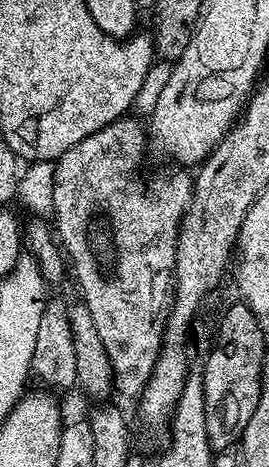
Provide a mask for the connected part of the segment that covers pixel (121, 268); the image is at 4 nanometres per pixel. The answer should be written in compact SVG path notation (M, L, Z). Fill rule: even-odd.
M124 117L118 119L117 121L113 121L109 125L105 125L105 129L101 129L94 135L90 135L89 137L85 137L85 141L77 141L77 145L73 145L73 149L69 149L64 155L58 159L58 161L54 164L54 174L55 180L53 181L53 226L57 232L57 238L65 248L66 258L69 260L70 266L73 268L73 275L75 271L75 279L79 282L79 291L81 294L82 302L86 303L87 308L89 309L89 313L93 313L93 321L97 325L97 334L100 335L102 343L105 344L105 353L109 353L109 361L111 362L111 368L113 369L113 373L115 374L115 385L114 390L116 392L119 391L123 395L132 395L132 397L138 397L143 394L143 390L145 389L145 385L149 381L149 377L153 373L153 369L157 365L157 357L161 353L161 349L163 348L163 334L165 333L165 329L167 328L167 318L171 316L171 304L175 301L175 258L177 257L177 241L179 240L179 227L183 223L183 216L187 214L187 210L189 209L189 205L191 204L191 195L195 192L195 184L193 182L192 172L187 172L190 170L187 169L175 169L179 171L167 171L164 175L155 175L152 179L143 180L141 176L139 176L139 170L143 167L143 154L146 153L147 147L149 151L149 135L145 130L144 124L143 127L138 123L140 120L138 118L131 119L132 117Z

